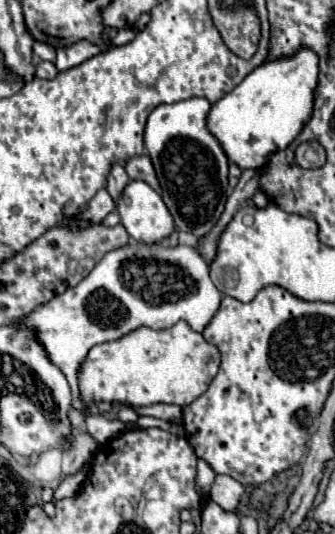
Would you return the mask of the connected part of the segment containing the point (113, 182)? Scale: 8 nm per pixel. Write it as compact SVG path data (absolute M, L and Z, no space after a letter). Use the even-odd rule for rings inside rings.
M122 165L112 167L112 171L110 171L110 175L108 175L108 187L106 187L106 189L108 189L108 193L112 195L114 201L118 201L120 193L122 193L124 187L128 185L128 181L130 181L130 177L128 177L128 173L124 171Z

